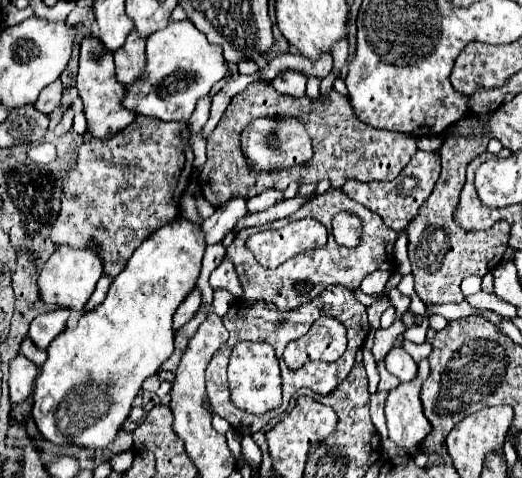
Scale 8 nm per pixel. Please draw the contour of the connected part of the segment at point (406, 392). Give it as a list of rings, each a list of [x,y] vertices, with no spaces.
[[[421,361],[415,381],[409,381],[407,385],[401,383],[397,389],[389,391],[385,401],[389,439],[409,453],[417,451],[419,443],[431,431],[431,425],[423,415],[419,399],[421,385],[427,381],[427,377],[429,377],[429,363]]]

